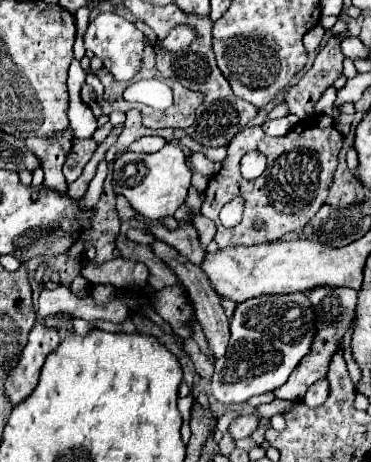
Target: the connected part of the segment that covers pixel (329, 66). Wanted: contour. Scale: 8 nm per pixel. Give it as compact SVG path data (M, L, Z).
M330 38L318 52L314 66L286 92L286 104L292 114L302 120L314 114L314 102L342 74L342 60L344 54L340 50L340 40Z

